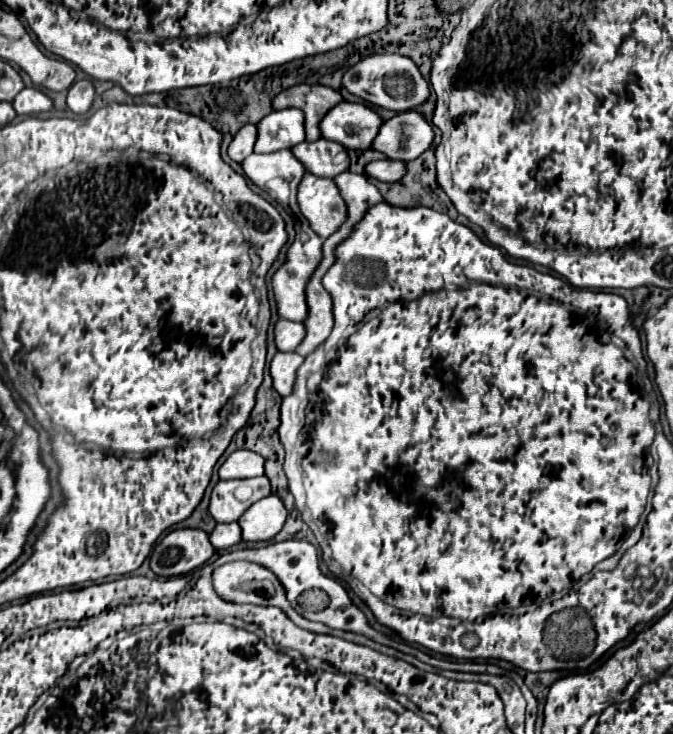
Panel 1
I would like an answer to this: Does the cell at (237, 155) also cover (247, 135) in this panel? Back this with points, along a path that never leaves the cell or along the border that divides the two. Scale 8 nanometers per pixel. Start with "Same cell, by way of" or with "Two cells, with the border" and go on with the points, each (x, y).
Same cell, by way of (235, 155)

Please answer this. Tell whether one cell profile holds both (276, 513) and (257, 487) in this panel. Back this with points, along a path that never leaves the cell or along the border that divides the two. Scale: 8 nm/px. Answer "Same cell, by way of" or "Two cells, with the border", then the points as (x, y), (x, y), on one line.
Two cells, with the border (238, 522), (243, 513), (246, 513), (247, 509), (251, 508), (251, 505), (271, 494)

